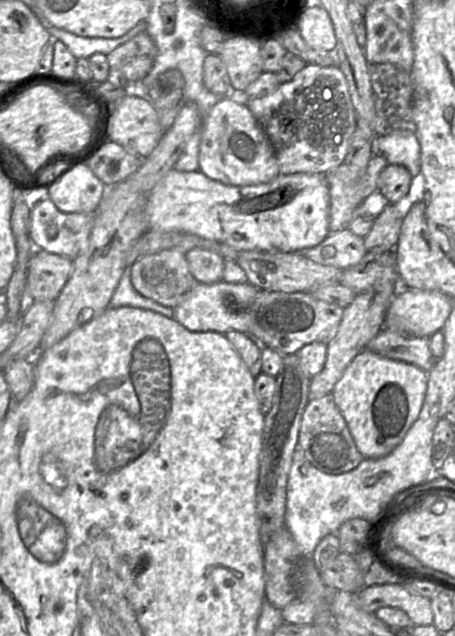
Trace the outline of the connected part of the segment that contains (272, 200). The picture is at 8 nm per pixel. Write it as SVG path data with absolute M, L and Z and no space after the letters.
M171 169L164 178L152 189L147 201L147 217L149 230L179 231L194 234L205 239L223 243L236 251L281 251L285 253L299 252L306 248L311 248L321 243L329 232L329 188L324 174L295 173L282 174L267 183L246 186L231 186L213 180L205 175L200 169L195 171L179 171Z

